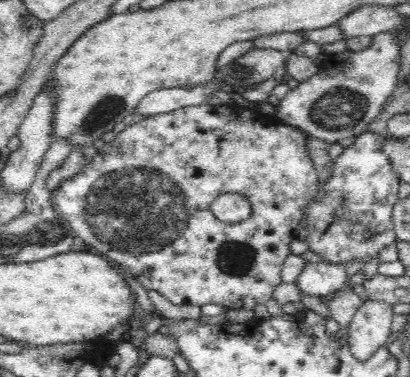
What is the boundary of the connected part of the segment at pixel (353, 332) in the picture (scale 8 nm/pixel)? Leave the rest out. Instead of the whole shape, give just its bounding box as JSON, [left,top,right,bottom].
[347,301,393,360]

